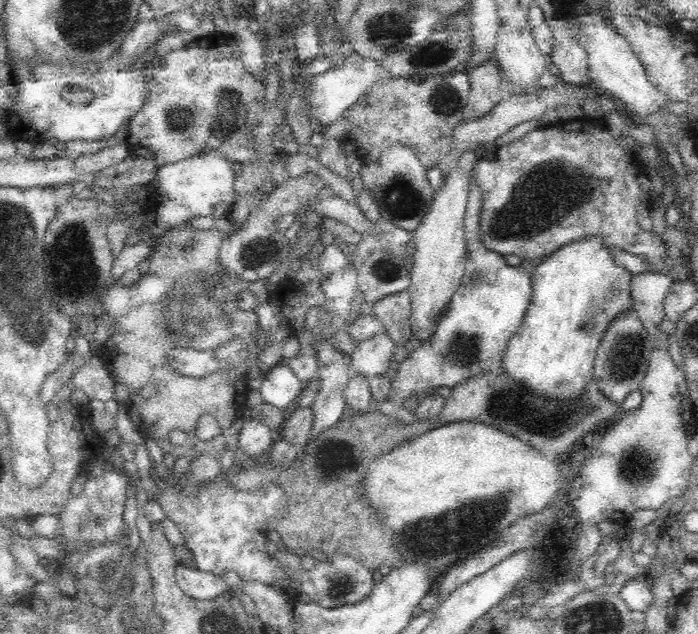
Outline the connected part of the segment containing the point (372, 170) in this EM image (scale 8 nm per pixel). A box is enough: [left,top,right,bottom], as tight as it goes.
[359,146,435,232]

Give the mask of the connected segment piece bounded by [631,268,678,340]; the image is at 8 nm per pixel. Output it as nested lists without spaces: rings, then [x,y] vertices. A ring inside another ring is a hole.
[[[673,268],[666,274],[648,270],[632,276],[631,306],[638,313],[650,340],[656,340],[661,333],[660,324],[665,319],[664,298],[677,280],[677,272]]]

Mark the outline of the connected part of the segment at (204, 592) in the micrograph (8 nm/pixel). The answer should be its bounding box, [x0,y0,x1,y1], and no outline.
[174,563,229,600]

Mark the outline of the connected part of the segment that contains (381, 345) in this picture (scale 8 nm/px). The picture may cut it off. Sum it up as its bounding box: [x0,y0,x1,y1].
[350,332,396,377]

